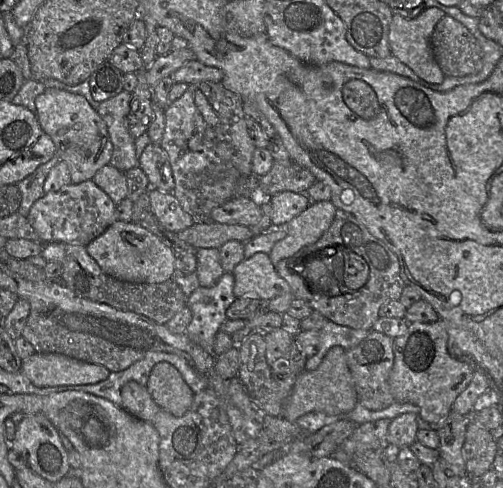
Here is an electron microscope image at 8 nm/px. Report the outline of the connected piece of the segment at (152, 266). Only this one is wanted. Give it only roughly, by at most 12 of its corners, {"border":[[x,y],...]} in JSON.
{"border":[[118,219],[86,250],[106,274],[158,284],[171,244]]}

